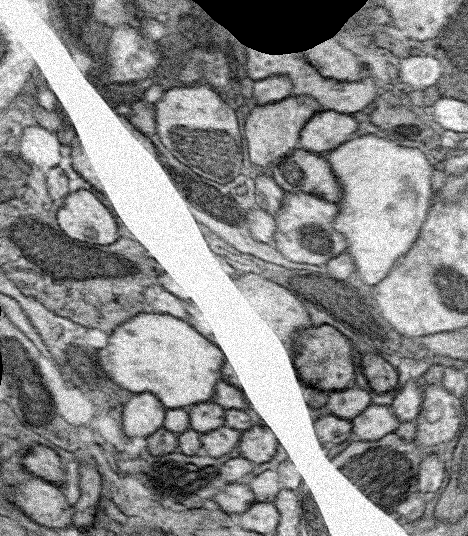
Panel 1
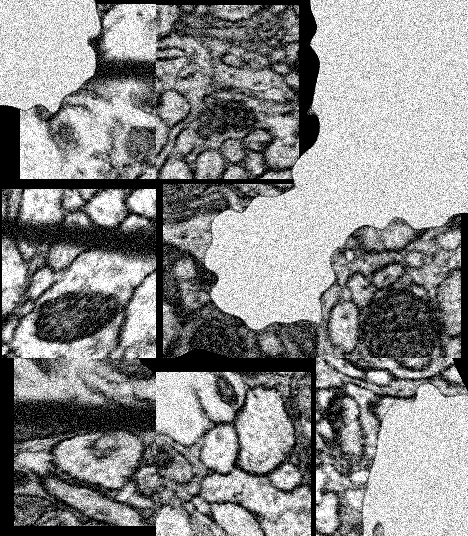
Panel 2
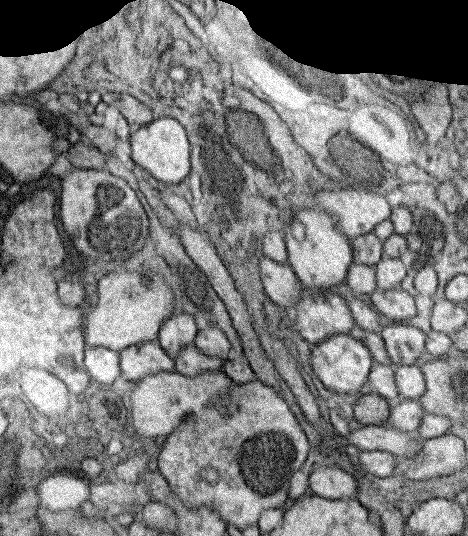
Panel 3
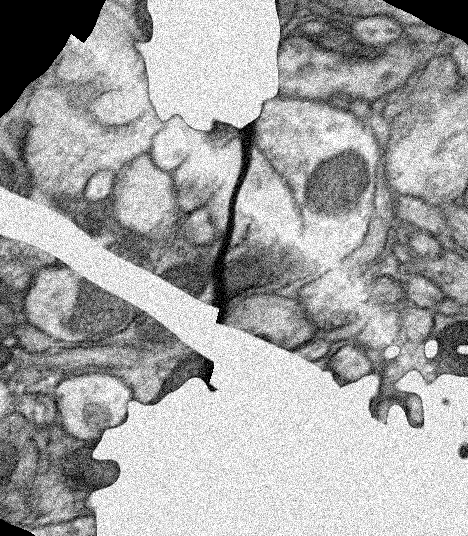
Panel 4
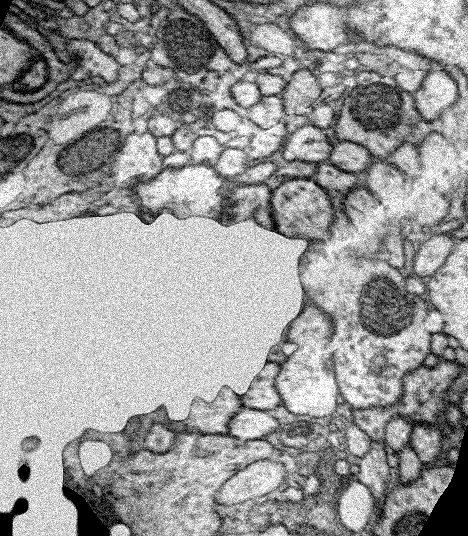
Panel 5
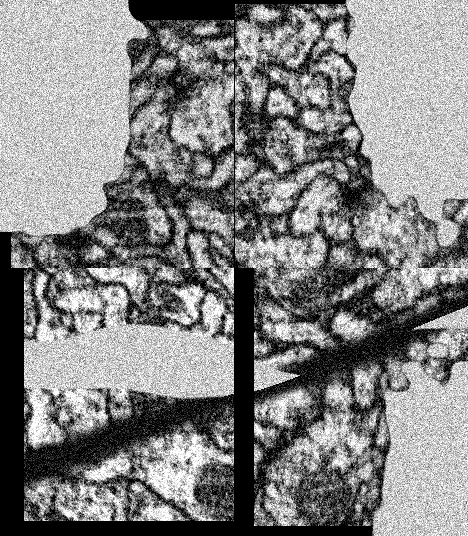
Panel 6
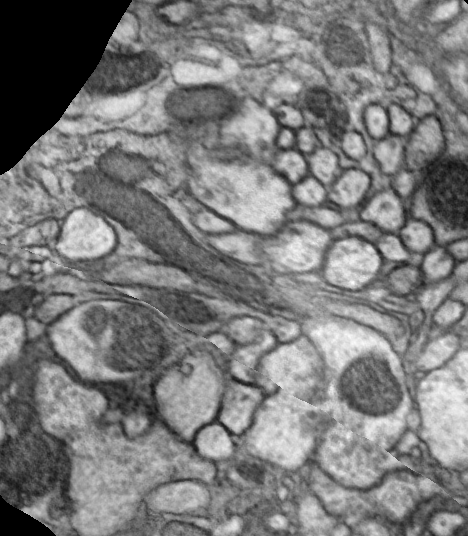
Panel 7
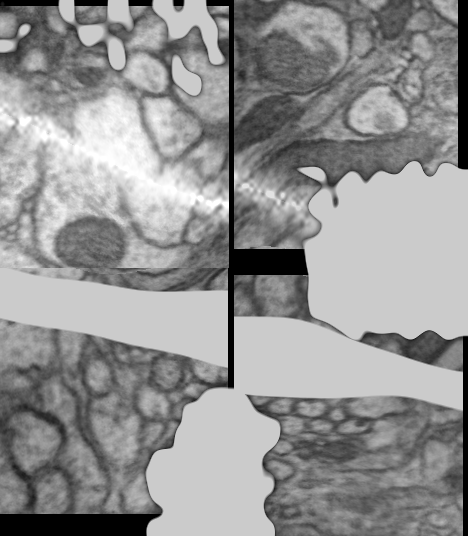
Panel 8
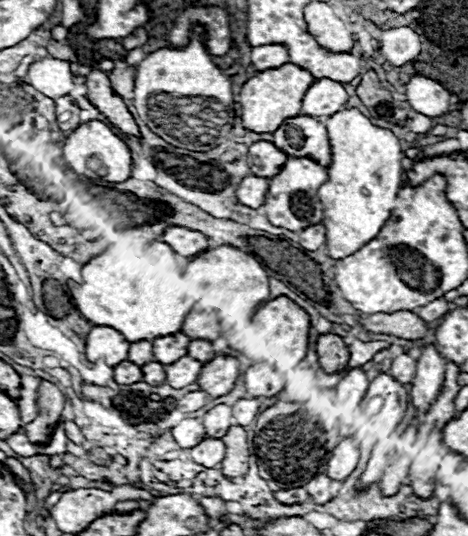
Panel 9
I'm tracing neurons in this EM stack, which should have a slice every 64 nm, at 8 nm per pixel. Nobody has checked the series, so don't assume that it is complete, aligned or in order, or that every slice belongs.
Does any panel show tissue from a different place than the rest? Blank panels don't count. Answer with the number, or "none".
6

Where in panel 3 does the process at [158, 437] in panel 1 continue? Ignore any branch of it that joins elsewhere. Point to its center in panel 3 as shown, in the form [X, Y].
[403, 218]

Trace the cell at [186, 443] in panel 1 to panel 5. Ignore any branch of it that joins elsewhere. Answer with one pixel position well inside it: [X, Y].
[182, 139]

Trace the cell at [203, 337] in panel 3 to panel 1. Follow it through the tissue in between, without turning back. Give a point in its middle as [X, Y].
[259, 224]

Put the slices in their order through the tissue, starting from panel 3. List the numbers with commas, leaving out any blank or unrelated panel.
3, 5, 7, 8, 4, 2, 9, 1

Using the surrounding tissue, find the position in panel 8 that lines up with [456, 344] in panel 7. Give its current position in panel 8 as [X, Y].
[64, 356]

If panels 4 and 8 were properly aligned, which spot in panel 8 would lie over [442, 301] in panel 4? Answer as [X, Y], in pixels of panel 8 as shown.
[153, 418]

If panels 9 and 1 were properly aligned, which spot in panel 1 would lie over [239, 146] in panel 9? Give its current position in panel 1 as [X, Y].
[249, 183]

